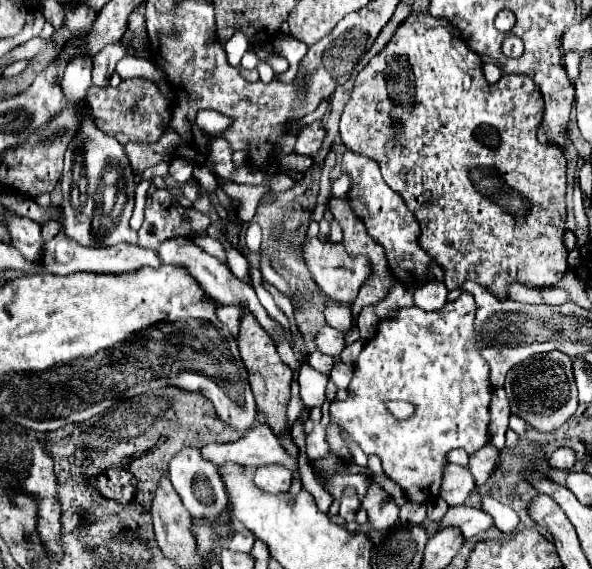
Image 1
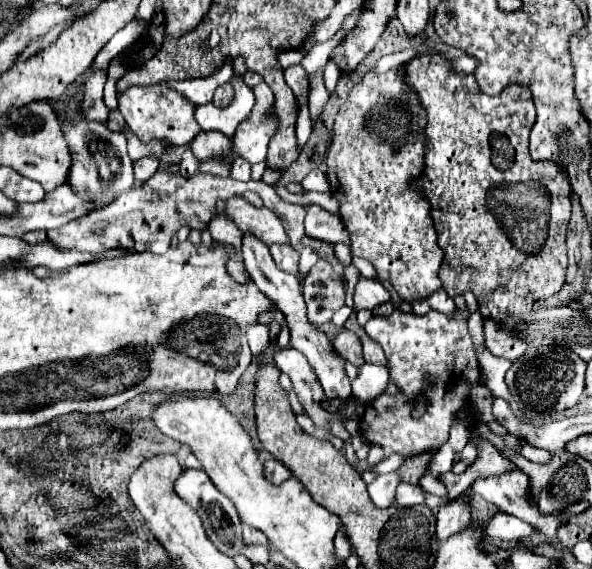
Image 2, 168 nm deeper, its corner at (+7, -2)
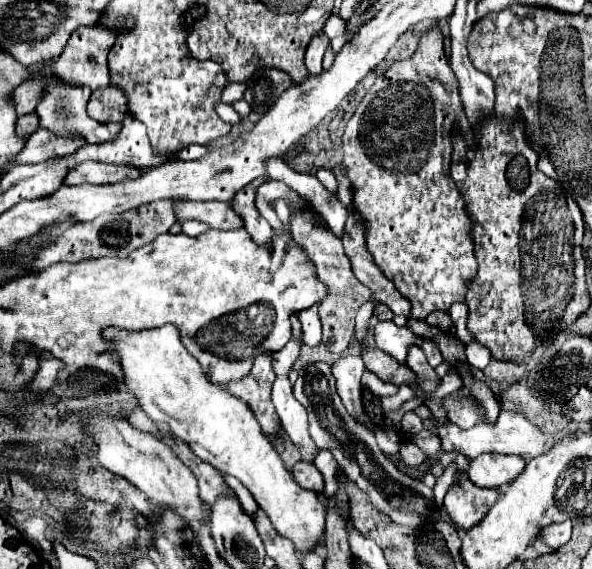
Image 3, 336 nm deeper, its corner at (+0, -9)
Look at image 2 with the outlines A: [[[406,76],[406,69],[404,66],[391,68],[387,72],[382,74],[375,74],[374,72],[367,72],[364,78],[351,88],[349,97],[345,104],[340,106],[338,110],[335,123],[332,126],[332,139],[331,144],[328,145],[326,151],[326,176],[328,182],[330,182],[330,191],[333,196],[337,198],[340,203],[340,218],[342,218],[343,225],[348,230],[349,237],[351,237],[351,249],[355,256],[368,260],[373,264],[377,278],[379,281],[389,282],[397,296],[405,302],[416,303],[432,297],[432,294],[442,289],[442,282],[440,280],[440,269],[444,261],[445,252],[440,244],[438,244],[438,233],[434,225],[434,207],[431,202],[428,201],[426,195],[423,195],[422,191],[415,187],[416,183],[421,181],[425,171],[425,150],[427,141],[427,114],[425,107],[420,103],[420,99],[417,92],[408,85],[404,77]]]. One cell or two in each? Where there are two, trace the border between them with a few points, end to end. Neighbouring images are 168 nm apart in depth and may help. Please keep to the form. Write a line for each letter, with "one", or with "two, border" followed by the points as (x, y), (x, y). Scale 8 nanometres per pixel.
A: one

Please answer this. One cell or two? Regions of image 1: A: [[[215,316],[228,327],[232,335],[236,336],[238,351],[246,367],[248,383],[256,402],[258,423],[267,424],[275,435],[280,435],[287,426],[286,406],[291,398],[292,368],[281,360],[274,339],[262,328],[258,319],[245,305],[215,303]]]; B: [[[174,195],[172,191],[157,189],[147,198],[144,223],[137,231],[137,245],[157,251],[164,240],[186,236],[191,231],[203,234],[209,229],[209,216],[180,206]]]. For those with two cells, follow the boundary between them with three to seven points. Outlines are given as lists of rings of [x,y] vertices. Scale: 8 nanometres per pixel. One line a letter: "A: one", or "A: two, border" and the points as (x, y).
A: two, border (239, 306), (240, 315), (236, 335)
B: one

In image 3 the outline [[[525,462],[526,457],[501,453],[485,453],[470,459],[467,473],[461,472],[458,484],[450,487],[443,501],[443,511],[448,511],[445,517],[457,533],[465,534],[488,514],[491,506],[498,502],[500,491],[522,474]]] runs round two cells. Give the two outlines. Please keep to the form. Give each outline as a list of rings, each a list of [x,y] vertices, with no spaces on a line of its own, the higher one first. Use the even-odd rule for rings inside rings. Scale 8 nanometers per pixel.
[[[485,453],[471,458],[467,476],[477,487],[502,491],[525,468],[526,457],[515,454]]]
[[[461,472],[458,484],[453,484],[445,495],[443,511],[448,511],[446,519],[463,535],[488,514],[499,496],[499,491],[477,487],[466,472]]]

